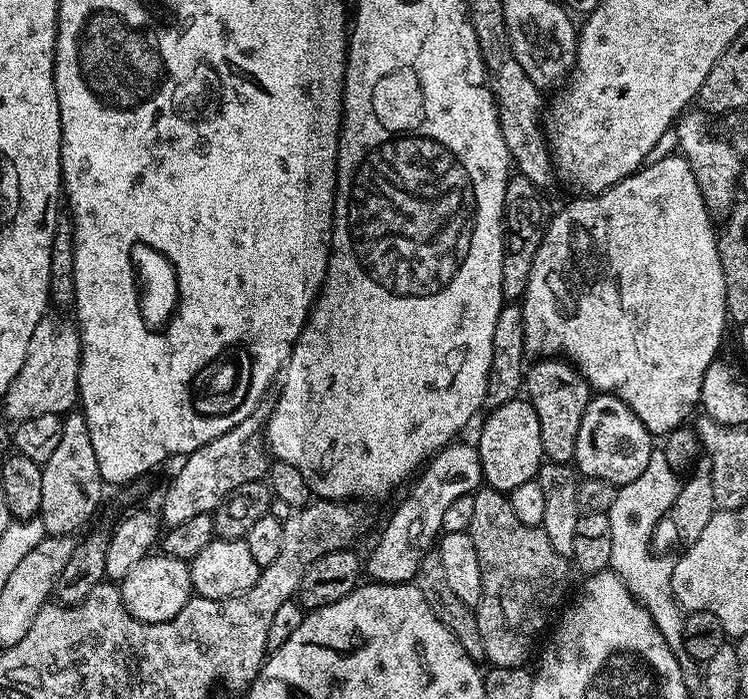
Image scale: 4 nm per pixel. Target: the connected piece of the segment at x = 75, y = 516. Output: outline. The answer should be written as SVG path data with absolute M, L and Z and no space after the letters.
M73 410L63 417L62 442L58 442L54 454L42 466L42 506L39 520L44 523L44 530L50 536L67 536L76 534L76 531L91 518L104 496L106 485L98 470L98 458L92 445L92 435L83 411Z

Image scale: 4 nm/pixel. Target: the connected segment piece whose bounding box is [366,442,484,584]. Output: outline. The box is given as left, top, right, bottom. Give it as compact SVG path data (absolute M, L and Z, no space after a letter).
M460 443L448 444L427 461L415 477L416 485L409 490L408 497L393 510L388 520L388 529L381 534L368 560L366 556L366 576L369 581L377 584L406 584L415 581L422 558L433 551L441 535L442 518L450 502L454 502L454 498L475 493L481 487L484 475L479 447L472 445L471 448L468 444Z

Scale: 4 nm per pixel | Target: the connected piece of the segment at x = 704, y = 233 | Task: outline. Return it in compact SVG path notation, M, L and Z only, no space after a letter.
M682 154L664 156L645 163L638 171L632 172L622 182L610 186L604 192L585 195L585 200L568 204L560 213L553 215L544 231L542 242L534 254L534 266L530 266L530 282L522 297L524 309L524 350L536 358L560 358L575 365L592 390L600 394L617 396L638 414L642 426L653 437L663 438L675 428L681 427L684 420L700 404L702 378L706 370L718 358L716 352L724 340L724 323L729 323L728 303L726 302L726 278L720 261L720 251L716 245L717 229L712 229L713 213L709 212L694 178L690 162Z

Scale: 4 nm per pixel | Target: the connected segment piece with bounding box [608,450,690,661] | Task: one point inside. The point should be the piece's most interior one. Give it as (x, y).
(638, 507)

